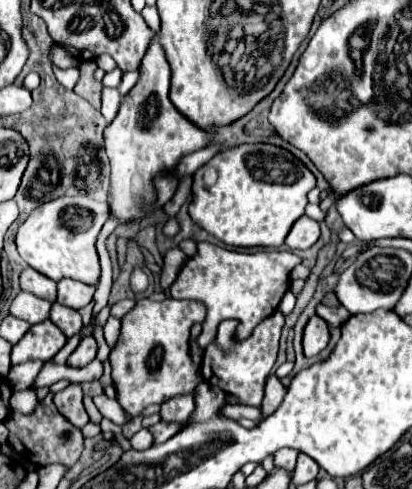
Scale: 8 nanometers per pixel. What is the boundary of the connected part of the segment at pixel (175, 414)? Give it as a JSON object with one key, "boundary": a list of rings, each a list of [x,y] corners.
{"boundary":[[[194,390],[188,392],[188,394],[174,396],[168,402],[164,402],[162,410],[160,410],[160,416],[162,416],[162,420],[178,422],[178,420],[190,418],[192,410],[194,410]]]}

